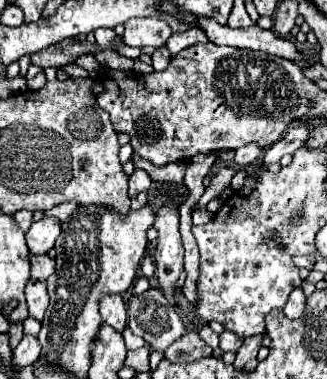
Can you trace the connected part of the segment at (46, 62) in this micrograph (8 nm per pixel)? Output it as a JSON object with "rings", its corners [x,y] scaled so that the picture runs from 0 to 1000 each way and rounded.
{"rings":[[[245,106],[245,111],[220,111],[214,121],[202,127],[177,127],[177,121],[147,121],[110,142],[92,148],[92,164],[104,174],[122,174],[128,185],[147,179],[147,174],[165,174],[165,179],[190,179],[202,169],[220,169],[239,148],[257,148],[257,142],[294,142],[306,137],[306,121],[287,111],[269,111],[269,106]]]}

